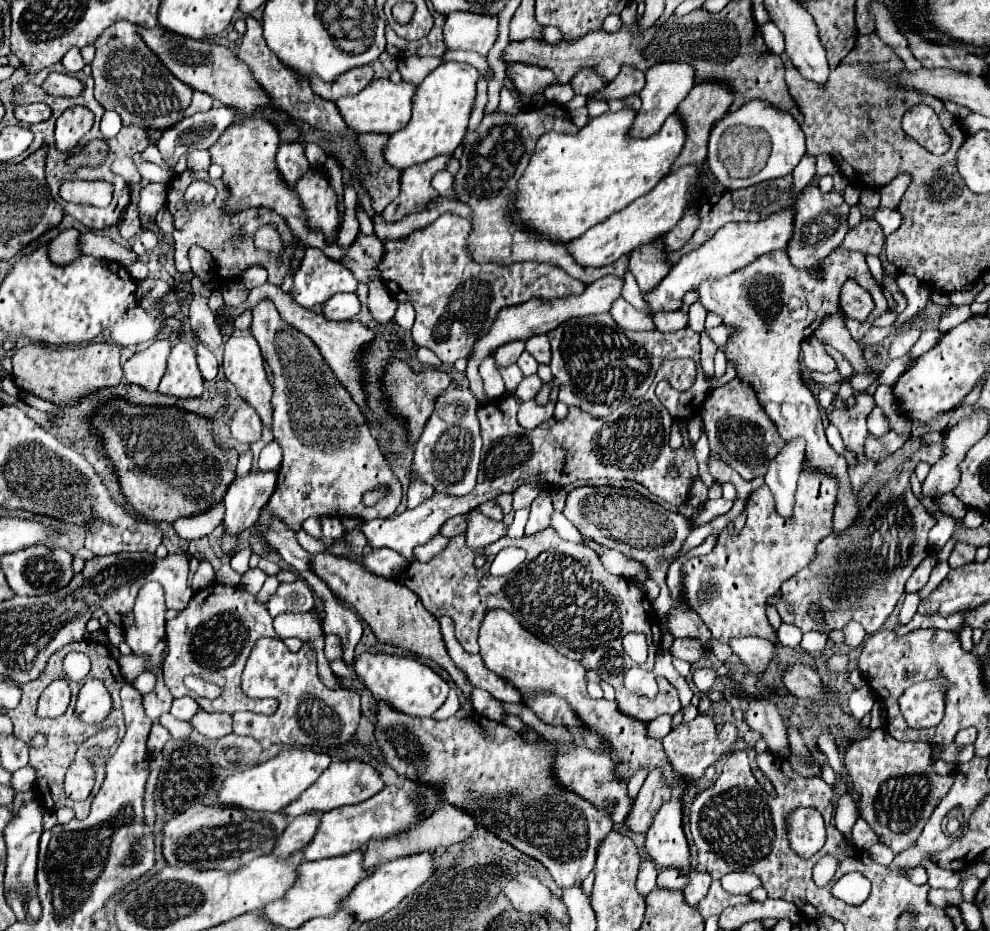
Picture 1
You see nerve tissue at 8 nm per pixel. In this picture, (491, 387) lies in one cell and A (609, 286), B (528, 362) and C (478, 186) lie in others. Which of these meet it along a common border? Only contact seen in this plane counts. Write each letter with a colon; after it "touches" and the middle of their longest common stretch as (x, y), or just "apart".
A: touches (482, 378)
B: apart
C: apart

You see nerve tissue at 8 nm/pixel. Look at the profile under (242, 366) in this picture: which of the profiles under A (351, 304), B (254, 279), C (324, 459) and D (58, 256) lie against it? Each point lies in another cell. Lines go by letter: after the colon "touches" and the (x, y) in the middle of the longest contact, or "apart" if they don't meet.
A: apart
B: apart
C: touches (271, 405)
D: apart

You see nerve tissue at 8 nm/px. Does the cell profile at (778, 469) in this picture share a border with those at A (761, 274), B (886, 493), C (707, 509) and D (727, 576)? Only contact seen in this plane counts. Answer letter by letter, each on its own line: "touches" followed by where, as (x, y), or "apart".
A: touches (805, 445)
B: apart
C: apart
D: touches (775, 500)

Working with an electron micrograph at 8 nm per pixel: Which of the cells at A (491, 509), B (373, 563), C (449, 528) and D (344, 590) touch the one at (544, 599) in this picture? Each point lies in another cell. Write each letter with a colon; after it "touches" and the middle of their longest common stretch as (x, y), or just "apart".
A: apart
B: touches (402, 570)
C: touches (457, 534)
D: touches (419, 598)

